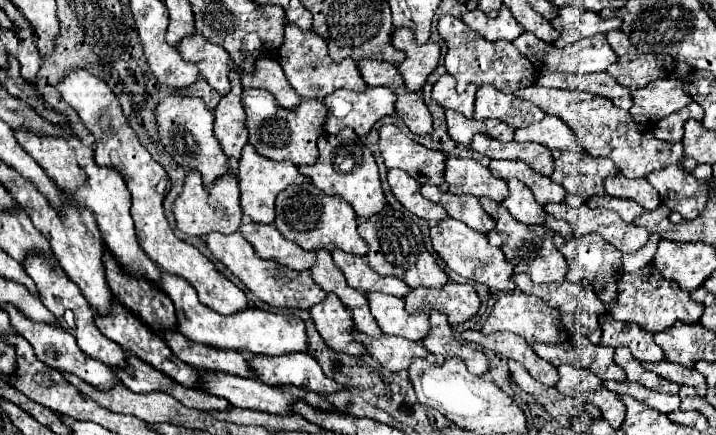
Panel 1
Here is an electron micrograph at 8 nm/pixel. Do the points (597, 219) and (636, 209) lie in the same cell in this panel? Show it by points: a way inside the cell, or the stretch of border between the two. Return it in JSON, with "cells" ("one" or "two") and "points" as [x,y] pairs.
{"cells":"two","points":[[587,203],[591,204],[593,207],[616,211],[620,215],[620,218],[624,220],[624,222],[634,223]]}

